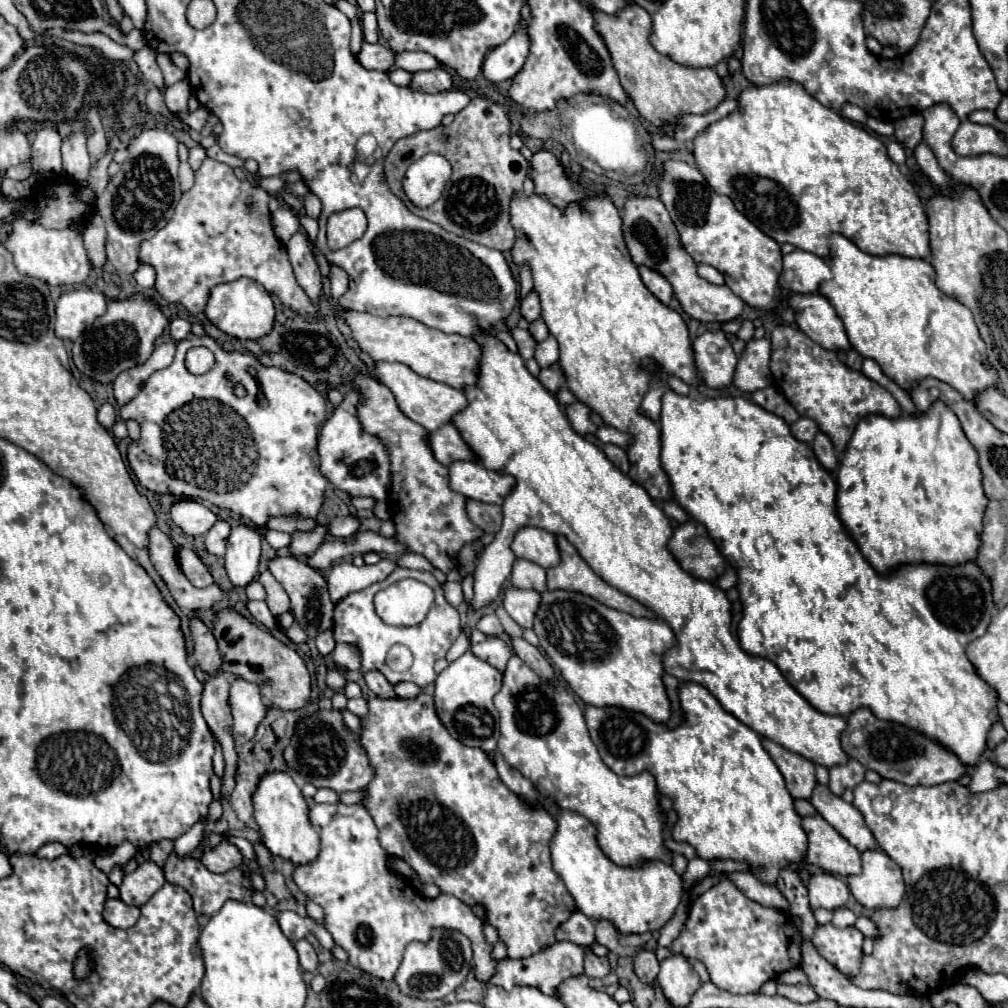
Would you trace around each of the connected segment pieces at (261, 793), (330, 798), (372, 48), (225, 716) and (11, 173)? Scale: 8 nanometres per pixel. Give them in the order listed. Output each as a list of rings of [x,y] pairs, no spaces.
[[[275,771],[275,773],[263,775],[253,795],[253,805],[255,805],[255,819],[263,835],[263,843],[273,855],[283,857],[293,865],[307,865],[317,859],[319,833],[311,825],[307,801],[289,773]]]
[[[319,789],[313,799],[315,799],[315,803],[337,803],[339,795],[333,789]]]
[[[363,43],[357,61],[365,67],[365,69],[375,69],[375,71],[389,71],[395,65],[395,53],[381,45],[381,43]]]
[[[223,673],[213,675],[207,679],[203,685],[203,699],[201,699],[201,711],[203,717],[219,741],[225,757],[225,775],[223,775],[223,785],[221,793],[223,799],[227,801],[233,787],[235,787],[235,773],[237,773],[237,751],[235,751],[235,739],[231,733],[233,727],[233,717],[231,717],[231,705],[229,705],[229,681]]]
[[[19,165],[19,167],[11,167],[11,169],[7,169],[7,171],[5,171],[5,177],[23,181],[23,179],[29,177],[29,173],[31,173],[31,165]]]

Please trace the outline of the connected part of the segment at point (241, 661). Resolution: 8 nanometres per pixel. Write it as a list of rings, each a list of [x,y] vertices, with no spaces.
[[[225,609],[215,615],[217,623],[213,635],[219,643],[219,651],[223,655],[223,669],[243,677],[247,681],[255,681],[261,687],[263,697],[285,711],[303,709],[311,703],[311,677],[303,663],[303,659],[291,647],[283,645],[269,631],[249,623],[245,617],[235,613],[233,609]]]

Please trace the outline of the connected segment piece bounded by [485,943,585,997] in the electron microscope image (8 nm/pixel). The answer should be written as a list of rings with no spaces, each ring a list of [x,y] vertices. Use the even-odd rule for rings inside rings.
[[[553,943],[553,945],[533,953],[527,959],[503,959],[497,963],[495,973],[485,983],[485,987],[499,985],[503,989],[511,989],[515,985],[527,985],[527,987],[539,989],[541,993],[545,993],[549,997],[559,997],[559,985],[565,979],[583,975],[583,955],[585,955],[585,949],[581,949],[573,943]]]

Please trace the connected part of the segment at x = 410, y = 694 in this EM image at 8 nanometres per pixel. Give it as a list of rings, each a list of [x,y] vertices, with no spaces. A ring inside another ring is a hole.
[[[397,683],[395,685],[395,693],[401,699],[413,699],[419,695],[419,691],[421,691],[421,687],[415,683]]]

